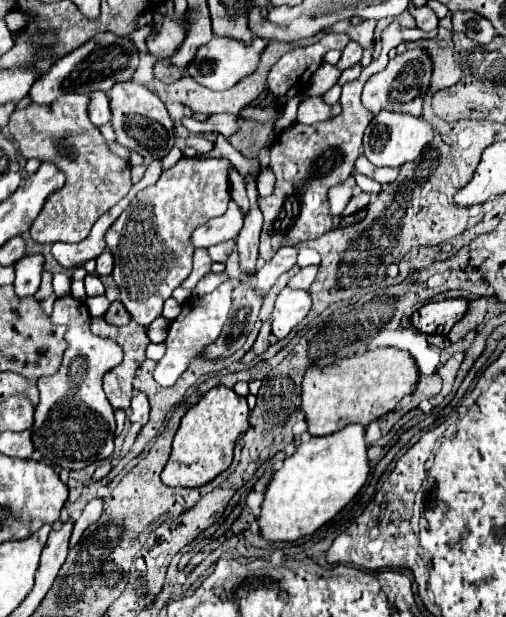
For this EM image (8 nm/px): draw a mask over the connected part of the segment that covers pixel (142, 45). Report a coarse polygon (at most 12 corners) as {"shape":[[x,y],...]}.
{"shape":[[146,25],[127,37],[139,52],[148,53],[146,37],[151,27]]}

